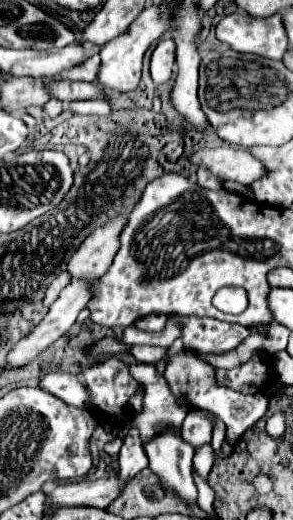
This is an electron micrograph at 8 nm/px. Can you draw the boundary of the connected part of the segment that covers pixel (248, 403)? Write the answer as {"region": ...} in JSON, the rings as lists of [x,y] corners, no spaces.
{"region":[[[175,354],[173,358],[169,358],[167,370],[165,370],[165,380],[167,380],[171,392],[175,396],[179,396],[179,398],[185,398],[189,402],[189,406],[193,406],[193,408],[207,408],[207,410],[215,412],[215,416],[219,420],[223,420],[225,426],[227,426],[229,442],[235,444],[243,436],[243,432],[247,428],[251,428],[261,416],[265,416],[271,392],[257,392],[257,394],[233,392],[231,388],[225,388],[225,386],[217,384],[215,372],[217,372],[215,366],[205,364],[203,360],[199,360],[195,356]]]}

